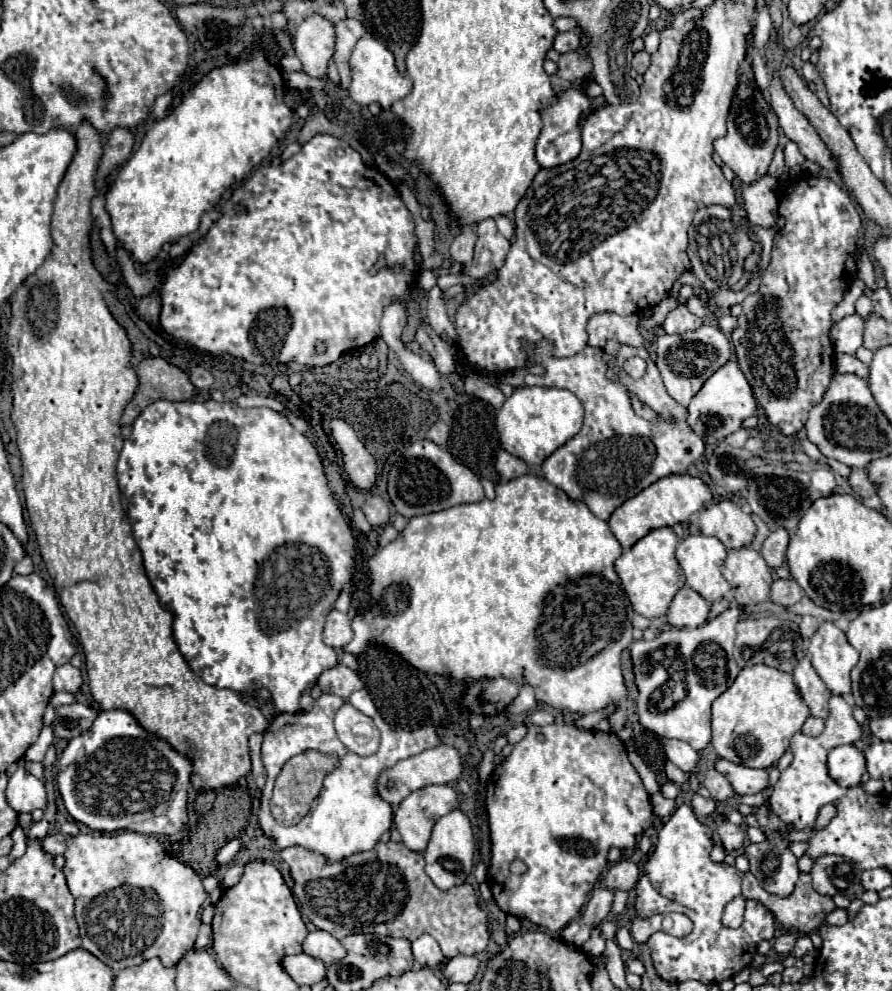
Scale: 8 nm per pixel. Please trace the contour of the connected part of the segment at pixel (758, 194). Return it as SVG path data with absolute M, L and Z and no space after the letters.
M767 174L767 176L751 182L751 184L741 182L741 196L743 196L745 210L747 210L747 218L753 224L759 224L765 228L775 226L777 204L779 204L777 178L771 178Z

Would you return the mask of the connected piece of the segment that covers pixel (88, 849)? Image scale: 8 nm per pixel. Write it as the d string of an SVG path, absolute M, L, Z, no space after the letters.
M129 830L117 834L77 834L67 836L63 856L63 874L75 898L81 946L111 970L137 966L155 956L165 966L175 966L193 948L201 926L201 904L207 894L201 876L167 854L165 840Z

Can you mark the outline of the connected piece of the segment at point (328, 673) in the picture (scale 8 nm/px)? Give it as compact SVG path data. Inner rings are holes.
M337 664L337 666L333 666L321 674L317 686L321 688L321 692L337 694L337 696L347 700L349 694L363 688L363 682L359 680L357 672L353 672L351 668L343 666L343 664Z

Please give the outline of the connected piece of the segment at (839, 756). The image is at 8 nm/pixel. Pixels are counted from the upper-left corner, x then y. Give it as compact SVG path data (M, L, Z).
M853 744L837 746L829 752L827 758L829 776L843 788L857 786L861 782L861 776L865 774L865 758L859 748Z

